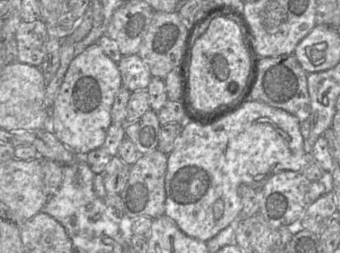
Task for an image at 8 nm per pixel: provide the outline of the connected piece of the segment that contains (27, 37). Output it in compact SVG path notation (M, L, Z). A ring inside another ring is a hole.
M22 21L16 32L17 61L39 67L45 59L49 34L45 22Z

